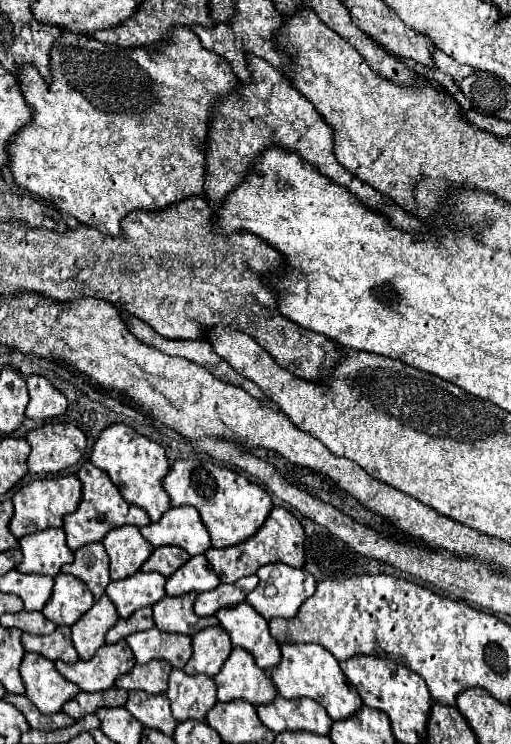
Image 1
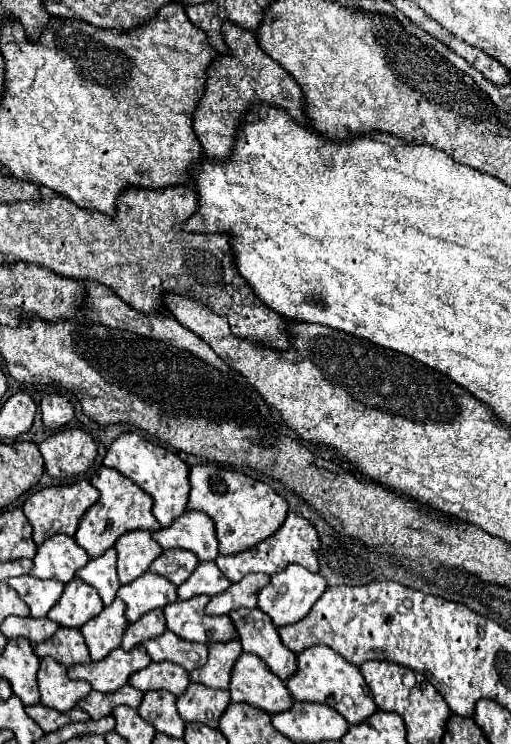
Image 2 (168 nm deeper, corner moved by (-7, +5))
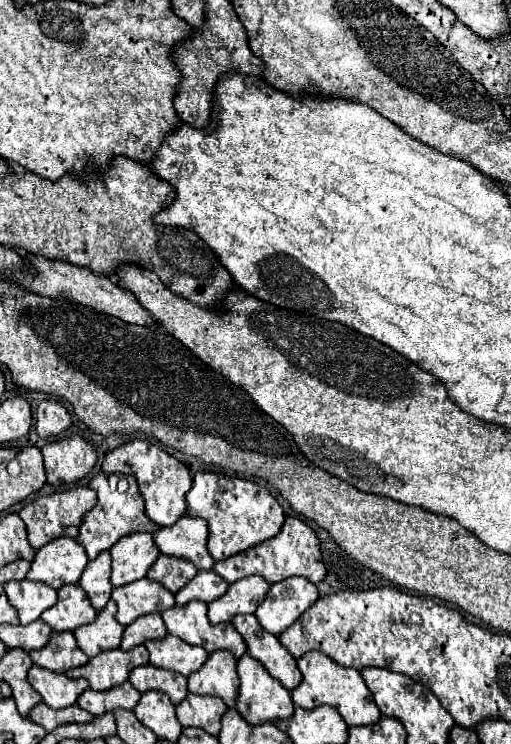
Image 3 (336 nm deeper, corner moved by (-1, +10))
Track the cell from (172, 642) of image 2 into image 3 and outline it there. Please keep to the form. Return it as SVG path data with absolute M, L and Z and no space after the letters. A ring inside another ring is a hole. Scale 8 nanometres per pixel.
M167 634L163 640L147 640L145 648L151 654L151 664L157 668L167 668L173 672L179 672L183 676L189 676L191 672L199 670L201 664L207 660L205 648L199 646L187 646L177 636Z

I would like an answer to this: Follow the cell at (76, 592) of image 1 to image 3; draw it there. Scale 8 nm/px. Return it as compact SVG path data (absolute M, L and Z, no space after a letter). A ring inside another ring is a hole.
M65 584L57 590L57 604L47 608L41 618L55 632L65 632L93 622L95 616L97 610L87 600L87 592L79 584Z

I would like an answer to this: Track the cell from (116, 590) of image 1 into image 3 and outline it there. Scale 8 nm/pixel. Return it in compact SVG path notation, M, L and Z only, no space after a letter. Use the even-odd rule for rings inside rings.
M149 578L125 584L123 588L113 588L111 598L117 602L117 622L123 626L129 626L143 614L163 612L175 604L173 594Z

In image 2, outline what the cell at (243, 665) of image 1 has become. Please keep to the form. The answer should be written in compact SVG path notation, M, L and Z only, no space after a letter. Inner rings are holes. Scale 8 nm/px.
M243 653L231 673L231 701L247 703L269 715L293 707L293 697L285 683L269 667L249 653Z

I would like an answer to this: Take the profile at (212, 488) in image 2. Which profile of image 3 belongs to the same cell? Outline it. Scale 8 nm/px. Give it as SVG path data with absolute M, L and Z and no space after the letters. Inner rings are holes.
M197 472L193 476L193 486L187 492L187 514L201 516L209 524L209 554L215 560L225 560L239 554L263 540L273 538L285 520L283 508L271 496L271 492L251 480L243 480L231 474L219 472Z

